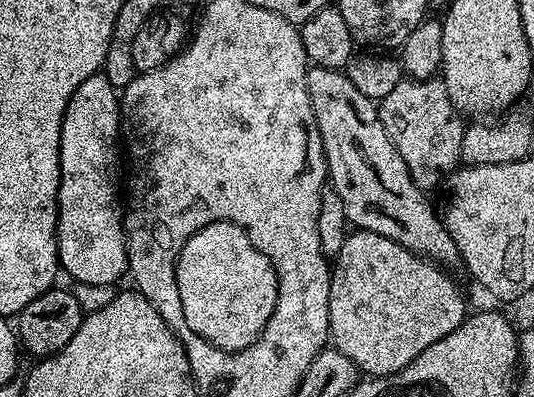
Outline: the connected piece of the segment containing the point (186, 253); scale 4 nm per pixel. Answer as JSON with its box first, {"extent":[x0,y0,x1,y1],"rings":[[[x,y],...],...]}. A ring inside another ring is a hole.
{"extent":[176,222,278,353],"rings":[[[213,222],[196,231],[181,249],[176,276],[185,325],[214,346],[230,353],[249,347],[262,334],[263,328],[271,319],[272,312],[275,311],[278,299],[278,277],[275,268],[271,261],[248,240],[244,230],[231,222]]]}

